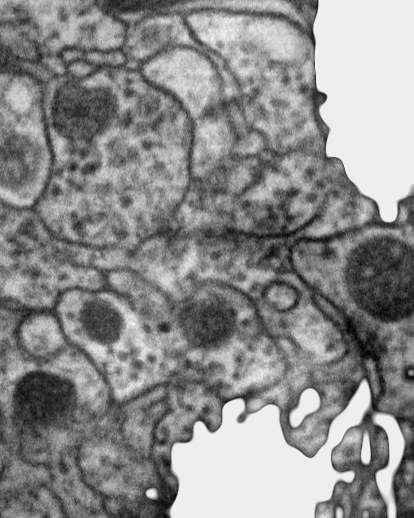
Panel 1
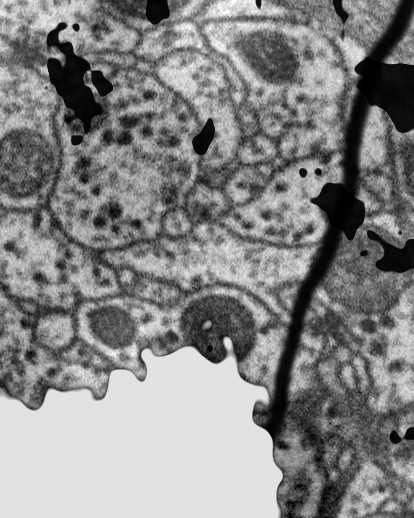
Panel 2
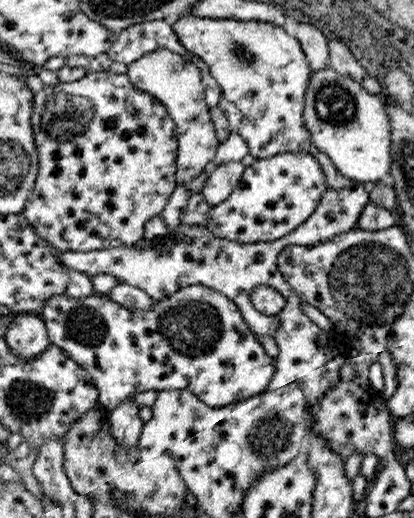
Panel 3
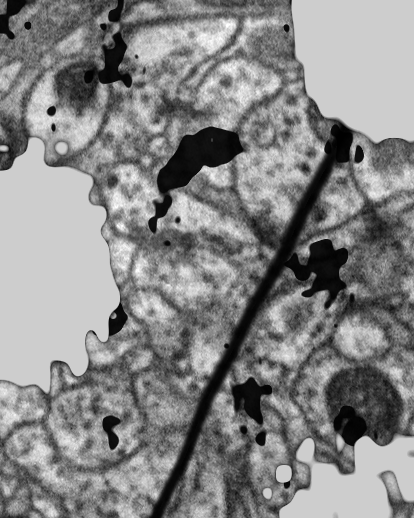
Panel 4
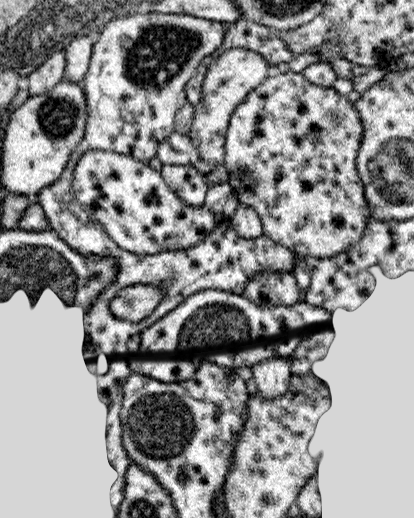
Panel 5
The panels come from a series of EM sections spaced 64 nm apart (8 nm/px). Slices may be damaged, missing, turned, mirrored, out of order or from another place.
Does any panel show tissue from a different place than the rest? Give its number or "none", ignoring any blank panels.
none

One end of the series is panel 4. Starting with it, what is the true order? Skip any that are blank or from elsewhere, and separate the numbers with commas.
4, 1, 3, 2, 5

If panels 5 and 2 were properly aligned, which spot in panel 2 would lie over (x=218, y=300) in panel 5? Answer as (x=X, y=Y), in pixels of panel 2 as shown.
(x=211, y=292)

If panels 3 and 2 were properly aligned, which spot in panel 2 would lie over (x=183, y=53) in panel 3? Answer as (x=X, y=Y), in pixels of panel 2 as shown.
(x=210, y=53)

